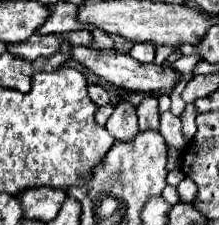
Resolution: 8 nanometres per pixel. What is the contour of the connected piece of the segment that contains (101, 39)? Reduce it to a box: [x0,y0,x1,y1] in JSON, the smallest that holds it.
[92,29,114,51]

